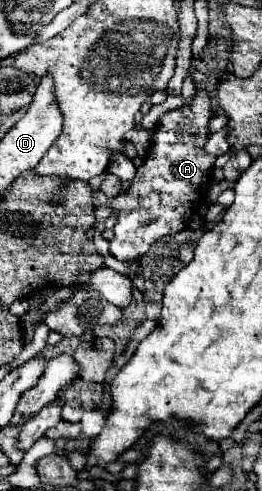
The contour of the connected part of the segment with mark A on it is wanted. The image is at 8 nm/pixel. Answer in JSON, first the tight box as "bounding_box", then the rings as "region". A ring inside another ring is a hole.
{"bounding_box":[92,91,214,259],"region":[[[198,91],[192,105],[182,105],[158,121],[148,155],[136,169],[136,177],[128,191],[122,191],[112,199],[108,199],[102,191],[92,193],[92,203],[108,205],[116,217],[114,239],[110,241],[110,253],[116,259],[140,259],[148,253],[154,241],[188,227],[190,217],[200,209],[200,205],[204,205],[208,185],[212,183],[214,157],[206,155],[202,145],[208,137],[208,119],[212,113],[214,109],[210,107],[208,95]]]}

